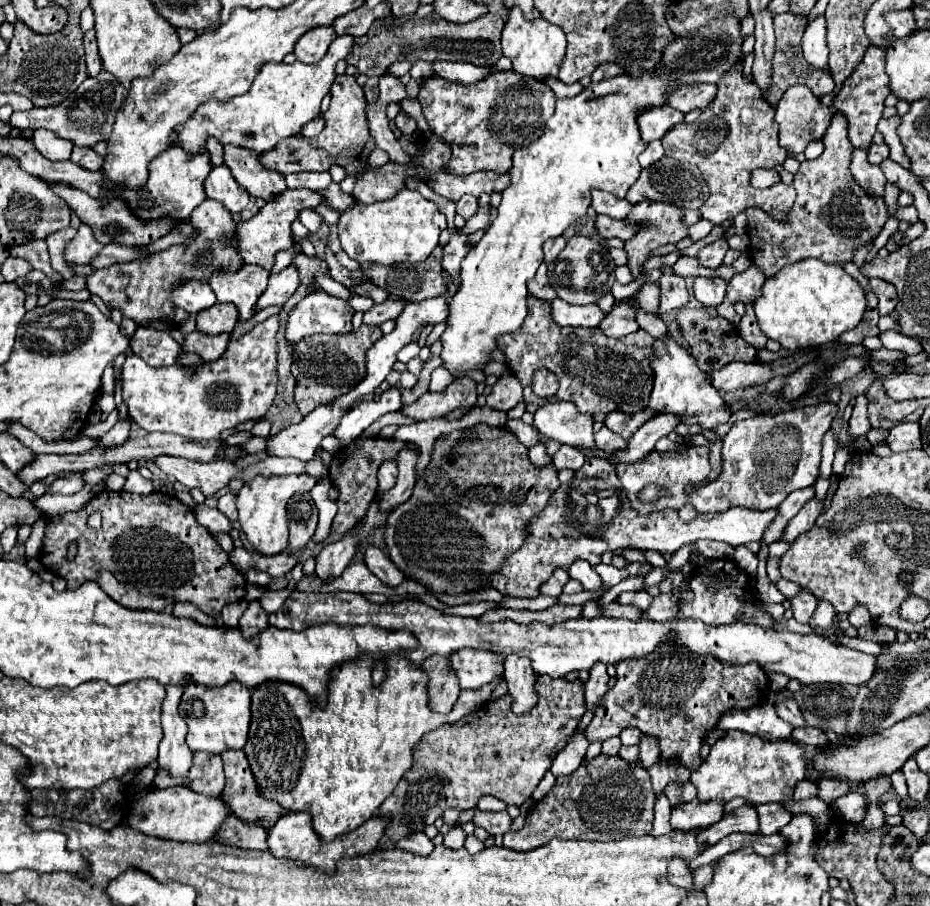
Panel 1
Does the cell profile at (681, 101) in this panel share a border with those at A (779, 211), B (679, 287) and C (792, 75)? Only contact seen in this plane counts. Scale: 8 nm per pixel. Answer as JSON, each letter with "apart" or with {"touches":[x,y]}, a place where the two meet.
{"A":{"touches":[713,99]},"B":"apart","C":"apart"}

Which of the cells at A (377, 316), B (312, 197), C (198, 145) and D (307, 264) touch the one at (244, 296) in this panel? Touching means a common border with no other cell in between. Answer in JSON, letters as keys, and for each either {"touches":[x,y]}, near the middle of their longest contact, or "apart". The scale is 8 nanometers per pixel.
{"A":"apart","B":{"touches":[257,266]},"C":"apart","D":"apart"}

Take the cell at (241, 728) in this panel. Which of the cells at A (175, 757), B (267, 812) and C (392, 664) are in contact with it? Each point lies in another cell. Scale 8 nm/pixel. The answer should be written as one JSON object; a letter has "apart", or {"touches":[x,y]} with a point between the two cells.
{"A":{"touches":[184,721]},"B":{"touches":[231,749]},"C":{"touches":[250,719]}}

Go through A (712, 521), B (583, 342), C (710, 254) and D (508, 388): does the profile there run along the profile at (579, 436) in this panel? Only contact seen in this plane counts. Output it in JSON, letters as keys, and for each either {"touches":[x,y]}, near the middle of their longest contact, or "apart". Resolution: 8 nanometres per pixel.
{"A":{"touches":[604,459]},"B":{"touches":[574,405]},"C":"apart","D":"apart"}

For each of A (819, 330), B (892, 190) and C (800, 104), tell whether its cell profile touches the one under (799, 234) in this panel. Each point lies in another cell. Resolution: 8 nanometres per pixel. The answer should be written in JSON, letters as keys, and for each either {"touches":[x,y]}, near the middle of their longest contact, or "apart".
{"A":{"touches":[802,260]},"B":{"touches":[888,209]},"C":{"touches":[828,127]}}

